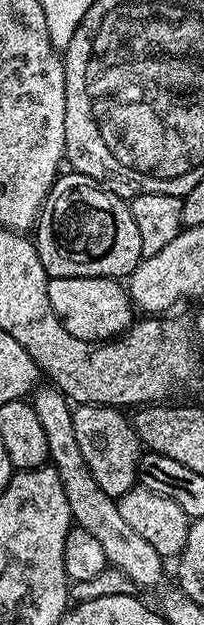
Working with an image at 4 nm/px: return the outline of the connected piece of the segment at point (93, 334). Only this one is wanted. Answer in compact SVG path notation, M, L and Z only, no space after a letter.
M52 277L48 303L52 303L52 311L64 323L64 331L85 341L111 340L125 333L136 320L127 286L112 277Z

